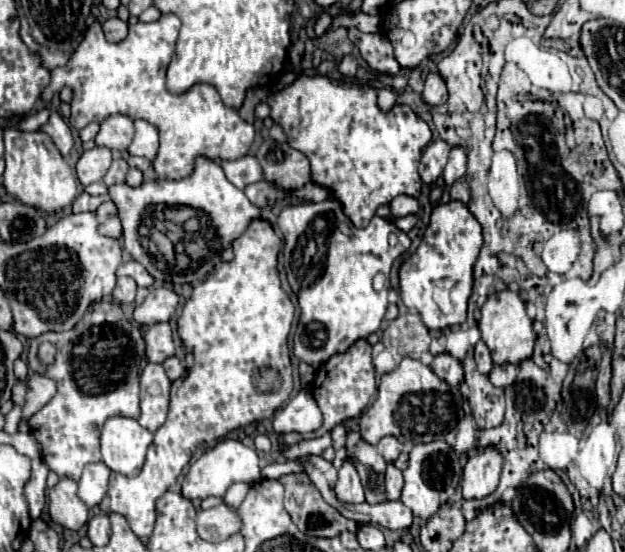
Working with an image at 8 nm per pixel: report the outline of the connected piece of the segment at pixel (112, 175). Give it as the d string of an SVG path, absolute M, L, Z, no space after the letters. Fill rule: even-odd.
M117 158L117 160L113 160L111 168L107 170L103 182L105 182L107 186L113 186L113 184L119 184L119 182L125 182L125 174L127 174L127 170L129 170L127 162L125 162L123 158Z

